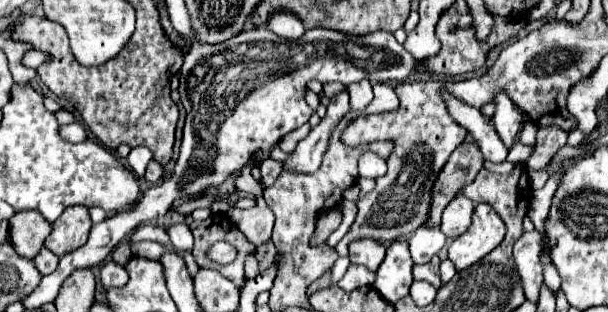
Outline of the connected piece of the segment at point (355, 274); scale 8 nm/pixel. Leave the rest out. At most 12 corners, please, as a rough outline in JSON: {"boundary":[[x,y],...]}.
{"boundary":[[350,264],[338,288],[352,292],[374,282],[374,274]]}

